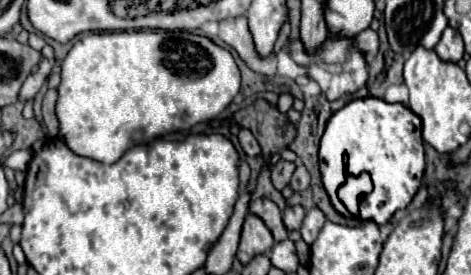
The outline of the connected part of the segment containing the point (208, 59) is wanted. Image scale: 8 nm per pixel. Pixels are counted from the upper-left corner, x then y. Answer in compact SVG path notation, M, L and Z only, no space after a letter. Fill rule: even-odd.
M128 30L87 32L78 37L60 64L62 82L56 100L58 136L74 154L102 164L116 164L132 146L148 144L170 132L192 130L196 124L216 118L240 90L240 72L232 54L204 36L190 32Z

